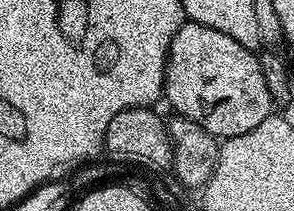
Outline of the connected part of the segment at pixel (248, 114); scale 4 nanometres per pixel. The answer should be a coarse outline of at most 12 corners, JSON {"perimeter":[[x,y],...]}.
{"perimeter":[[182,22],[163,98],[218,140],[275,106],[261,59]]}

